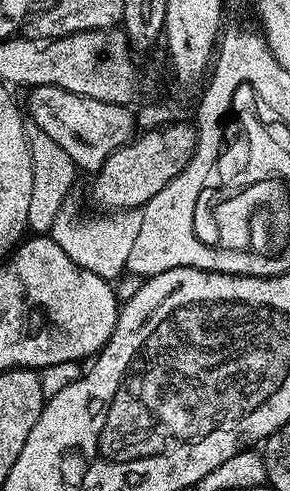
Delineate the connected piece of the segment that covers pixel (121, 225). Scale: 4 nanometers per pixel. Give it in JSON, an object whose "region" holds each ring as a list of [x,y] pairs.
{"region":[[[67,197],[56,214],[49,237],[82,269],[90,270],[98,277],[105,280],[116,280],[120,274],[125,273],[129,251],[141,229],[142,211],[139,208],[123,208],[116,211],[100,214],[102,216],[90,219],[82,219],[80,206],[74,200],[75,197]]]}

